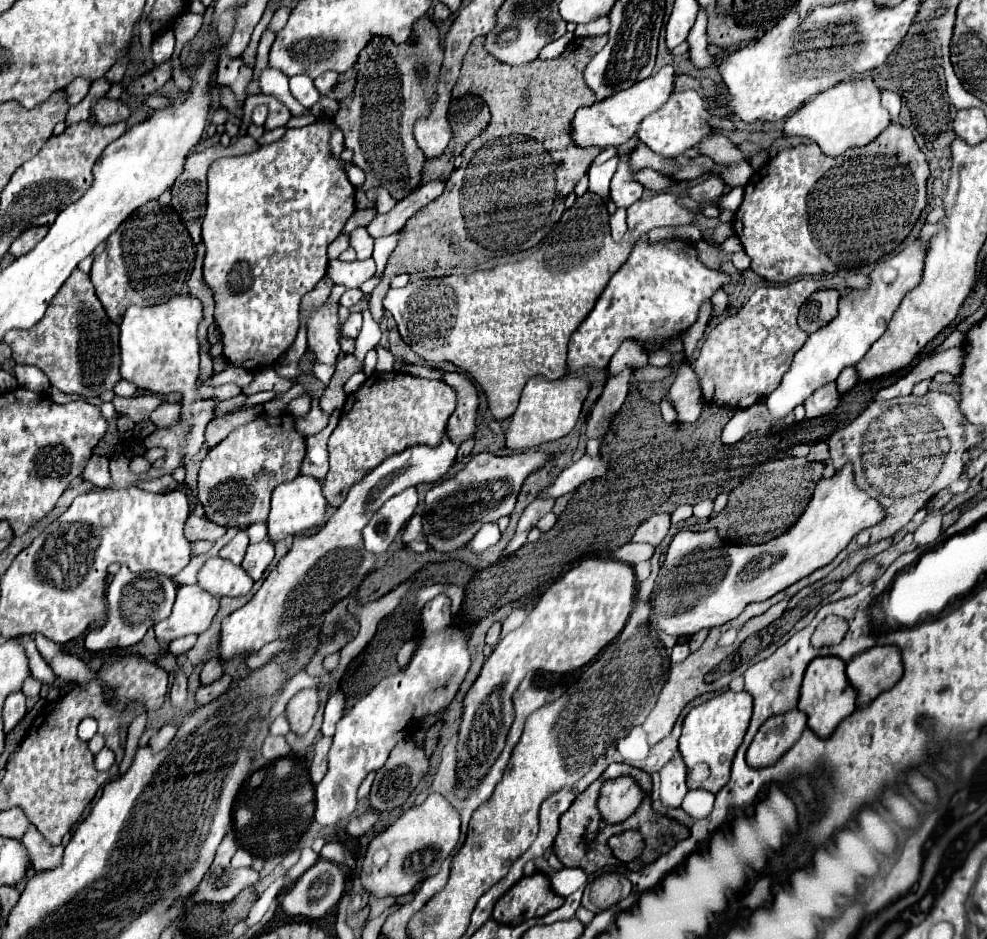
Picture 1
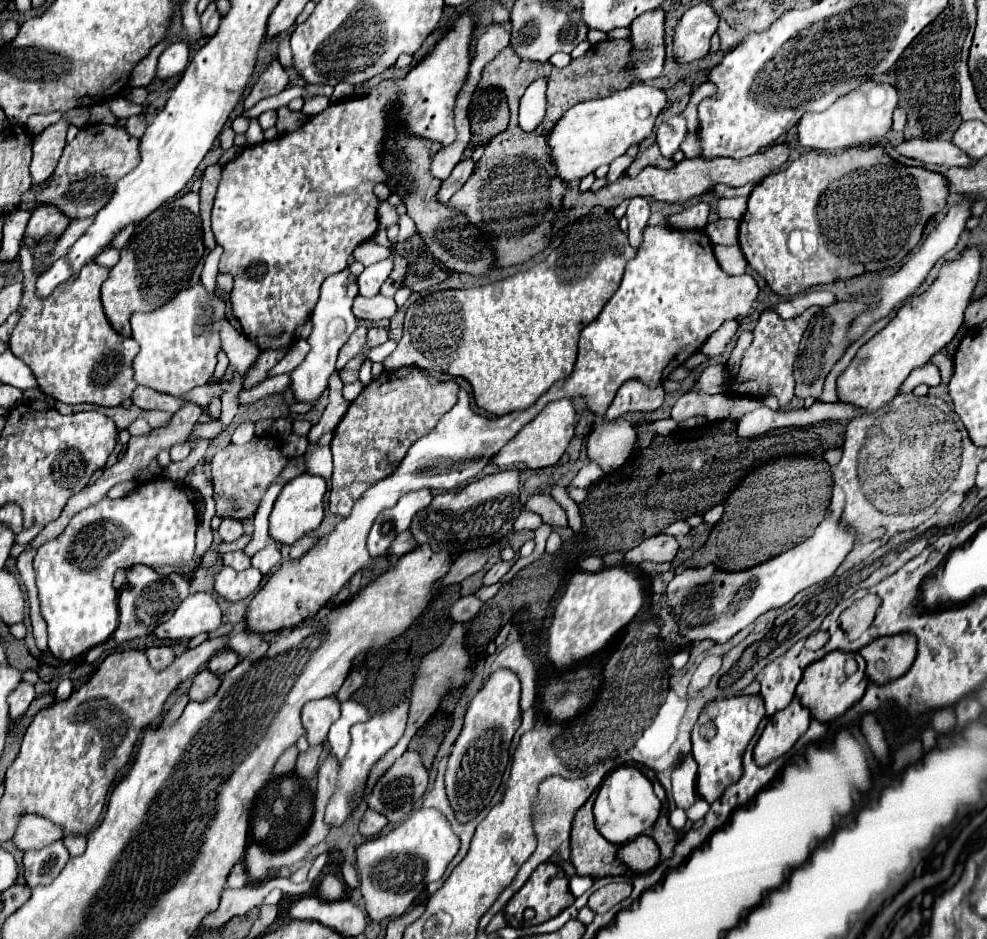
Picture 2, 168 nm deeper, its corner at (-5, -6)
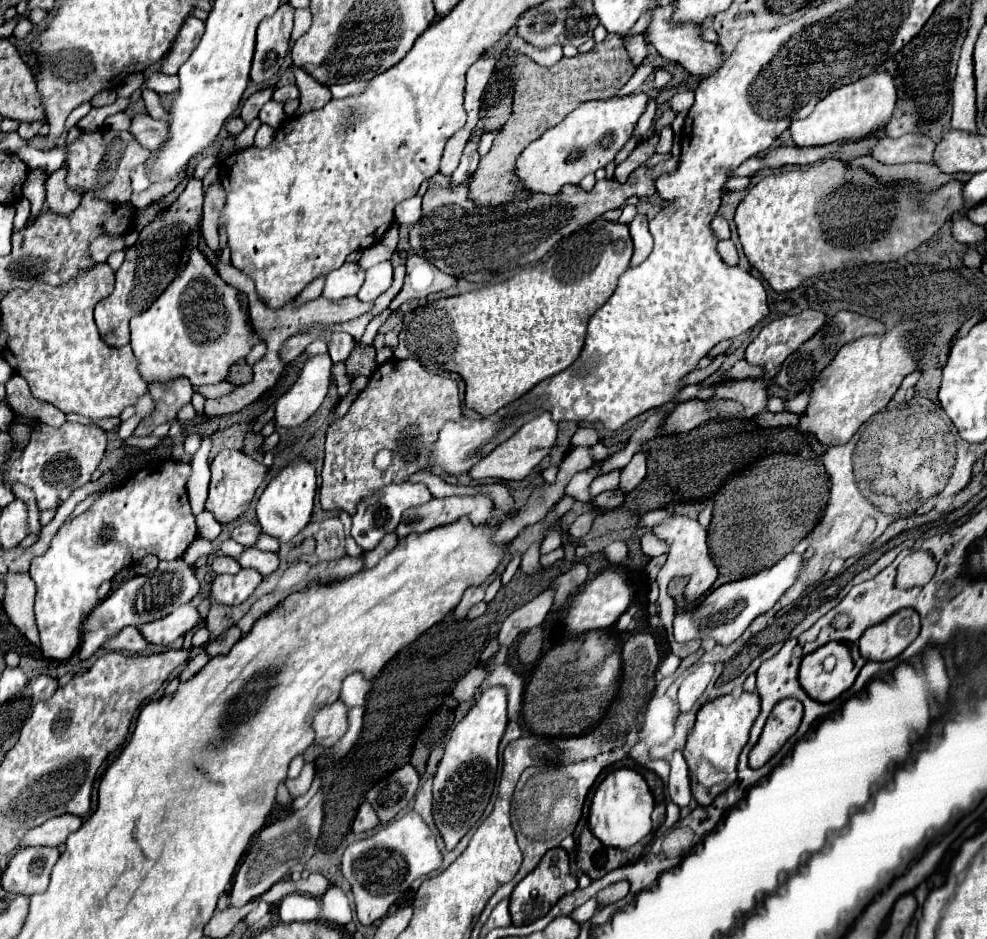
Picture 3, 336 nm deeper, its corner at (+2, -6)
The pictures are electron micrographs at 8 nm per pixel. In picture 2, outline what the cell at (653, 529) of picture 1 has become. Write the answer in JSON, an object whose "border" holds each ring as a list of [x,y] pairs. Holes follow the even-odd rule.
{"border":[[[654,536],[650,540],[644,540],[634,550],[626,552],[626,562],[640,564],[644,560],[652,562],[672,562],[678,552],[678,542],[674,536]]]}

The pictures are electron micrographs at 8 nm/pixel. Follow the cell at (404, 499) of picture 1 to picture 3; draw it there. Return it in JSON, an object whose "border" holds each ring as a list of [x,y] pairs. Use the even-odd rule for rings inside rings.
{"border":[[[403,482],[403,484],[389,484],[387,488],[383,488],[377,496],[367,496],[365,502],[361,502],[357,506],[357,512],[353,516],[353,528],[351,528],[351,536],[355,538],[355,542],[363,548],[363,552],[373,550],[381,538],[389,532],[395,532],[401,514],[411,508],[411,506],[421,506],[425,502],[431,500],[431,494],[427,490],[425,484],[413,484],[413,482]]]}

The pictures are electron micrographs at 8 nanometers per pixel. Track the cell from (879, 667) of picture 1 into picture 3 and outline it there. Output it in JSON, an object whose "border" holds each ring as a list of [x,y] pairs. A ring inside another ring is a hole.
{"border":[[[901,610],[899,614],[887,618],[887,622],[867,628],[865,634],[859,638],[859,652],[865,660],[877,660],[877,662],[893,660],[917,638],[917,634],[919,634],[919,616],[915,616],[913,610]]]}

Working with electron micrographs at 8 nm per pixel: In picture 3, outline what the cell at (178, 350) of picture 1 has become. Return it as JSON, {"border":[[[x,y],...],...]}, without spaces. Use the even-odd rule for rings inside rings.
{"border":[[[193,250],[181,276],[171,282],[171,286],[151,304],[149,310],[131,318],[131,346],[143,380],[147,380],[147,384],[167,384],[179,376],[185,376],[193,386],[217,384],[225,380],[229,366],[245,358],[251,346],[259,342],[259,338],[253,336],[249,320],[243,312],[243,302],[237,298],[237,294],[239,290],[225,284],[205,256],[199,250]]]}

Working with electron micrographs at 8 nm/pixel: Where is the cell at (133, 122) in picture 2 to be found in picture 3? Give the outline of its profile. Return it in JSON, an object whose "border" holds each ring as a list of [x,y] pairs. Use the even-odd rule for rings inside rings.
{"border":[[[137,114],[131,120],[129,132],[139,144],[143,144],[143,148],[155,150],[167,140],[167,122],[155,120],[149,114]]]}

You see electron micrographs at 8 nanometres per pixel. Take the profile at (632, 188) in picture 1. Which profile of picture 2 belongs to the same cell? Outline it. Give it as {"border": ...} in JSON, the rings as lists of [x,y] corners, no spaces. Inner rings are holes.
{"border":[[[632,198],[628,212],[626,212],[626,218],[630,222],[630,228],[628,228],[630,244],[638,250],[642,246],[642,232],[648,226],[648,218],[650,218],[648,202],[644,198]]]}

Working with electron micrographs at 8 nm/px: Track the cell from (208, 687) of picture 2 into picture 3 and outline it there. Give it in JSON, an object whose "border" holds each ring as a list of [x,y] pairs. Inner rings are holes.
{"border":[[[199,652],[195,658],[191,658],[191,662],[183,668],[183,672],[181,672],[181,676],[179,676],[179,680],[181,682],[187,682],[187,680],[191,680],[205,664],[209,662],[209,656],[205,654],[205,652]]]}

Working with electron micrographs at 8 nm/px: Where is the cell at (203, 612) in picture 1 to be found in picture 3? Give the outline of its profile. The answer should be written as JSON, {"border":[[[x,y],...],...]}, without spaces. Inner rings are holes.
{"border":[[[187,602],[187,604],[181,604],[175,612],[171,612],[165,618],[159,618],[149,624],[141,624],[139,632],[143,634],[143,638],[147,642],[167,646],[167,644],[175,642],[179,636],[193,630],[195,626],[199,626],[201,622],[203,622],[203,618],[199,616],[197,608],[191,602]]]}

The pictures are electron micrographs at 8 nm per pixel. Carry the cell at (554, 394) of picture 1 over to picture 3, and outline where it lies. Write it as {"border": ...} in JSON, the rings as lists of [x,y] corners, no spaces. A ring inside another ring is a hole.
{"border":[[[543,412],[521,430],[517,430],[509,440],[499,444],[489,456],[485,456],[477,466],[471,468],[471,478],[503,478],[503,480],[523,480],[555,446],[557,440],[557,424],[551,418],[551,412]]]}

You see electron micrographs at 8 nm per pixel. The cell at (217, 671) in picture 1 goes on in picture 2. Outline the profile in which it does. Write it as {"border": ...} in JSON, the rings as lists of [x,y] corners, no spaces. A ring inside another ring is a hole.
{"border":[[[224,648],[224,650],[216,652],[216,654],[210,658],[208,668],[210,668],[210,670],[216,674],[216,676],[222,676],[224,672],[232,670],[232,668],[238,664],[238,660],[240,660],[240,656],[238,656],[234,650]]]}

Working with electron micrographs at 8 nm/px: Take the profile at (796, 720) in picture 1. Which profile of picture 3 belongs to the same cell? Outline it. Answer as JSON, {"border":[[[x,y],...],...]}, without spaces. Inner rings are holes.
{"border":[[[795,698],[781,700],[765,722],[765,728],[759,736],[759,742],[749,752],[749,766],[761,768],[779,748],[797,732],[803,718],[803,704]]]}

